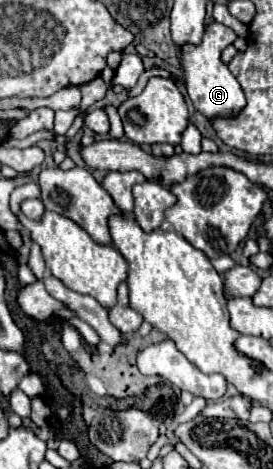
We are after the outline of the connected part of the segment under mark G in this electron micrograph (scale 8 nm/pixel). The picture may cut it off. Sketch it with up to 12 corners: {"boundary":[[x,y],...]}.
{"boundary":[[211,23],[181,47],[191,103],[209,119],[237,117],[245,95],[221,51],[235,31]]}

